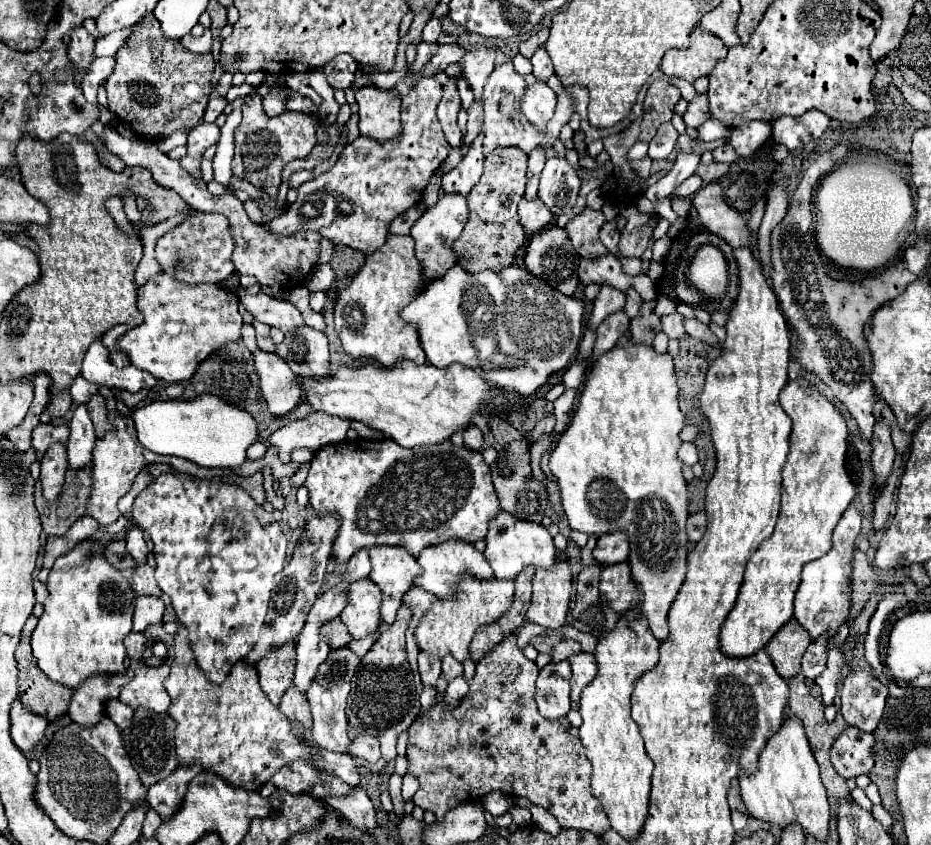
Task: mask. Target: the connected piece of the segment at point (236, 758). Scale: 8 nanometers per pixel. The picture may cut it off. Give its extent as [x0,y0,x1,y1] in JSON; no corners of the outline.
[164,627,360,791]

